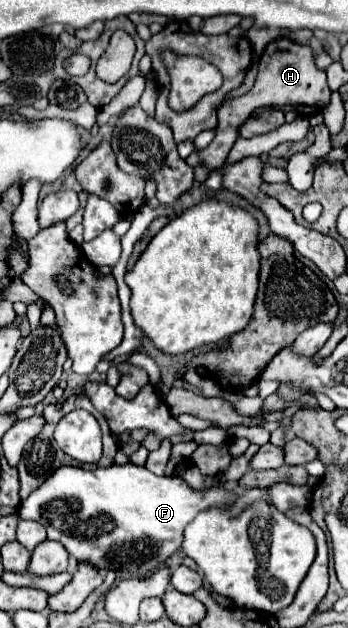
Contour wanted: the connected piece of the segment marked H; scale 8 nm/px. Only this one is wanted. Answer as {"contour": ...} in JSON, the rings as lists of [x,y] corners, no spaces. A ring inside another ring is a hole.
{"contour":[[[281,38],[281,40],[273,40],[261,60],[259,60],[259,74],[255,80],[255,86],[235,98],[225,102],[219,108],[219,124],[217,124],[217,134],[213,138],[213,142],[205,148],[205,150],[195,150],[189,158],[187,164],[189,166],[205,166],[209,172],[219,170],[225,164],[225,158],[229,154],[229,150],[233,148],[235,140],[237,140],[237,128],[251,116],[253,110],[257,110],[259,106],[293,106],[293,108],[307,108],[307,112],[315,112],[317,108],[323,110],[327,106],[331,98],[331,90],[327,88],[327,80],[325,80],[325,72],[315,68],[313,62],[313,52],[307,46],[299,46],[289,38]]]}

